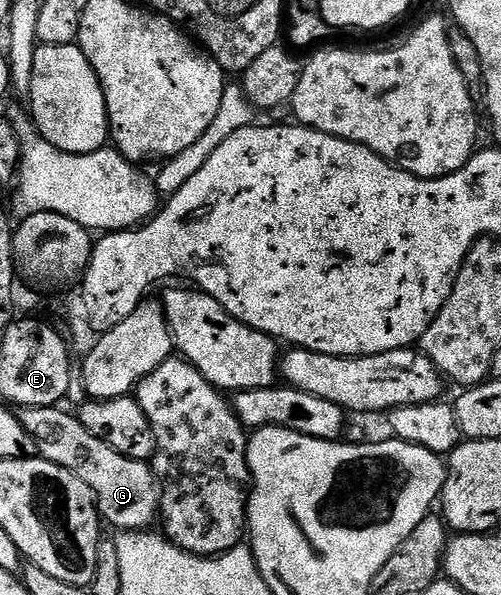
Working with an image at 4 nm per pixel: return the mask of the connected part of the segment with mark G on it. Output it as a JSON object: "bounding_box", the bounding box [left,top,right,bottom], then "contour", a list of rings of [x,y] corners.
{"bounding_box":[17,406,160,531],"contour":[[[28,406],[17,411],[20,424],[24,424],[32,440],[36,440],[39,455],[52,464],[60,468],[68,468],[68,472],[80,476],[80,480],[84,480],[84,484],[88,484],[88,488],[94,493],[99,515],[107,523],[110,521],[115,526],[113,528],[115,531],[145,530],[153,527],[153,522],[155,525],[160,514],[160,483],[154,477],[153,469],[145,462],[137,462],[116,452],[116,448],[104,444],[104,440],[92,436],[92,432],[88,432],[88,428],[84,428],[84,424],[80,424],[80,420],[71,411],[69,414],[62,409],[58,406]]]}

